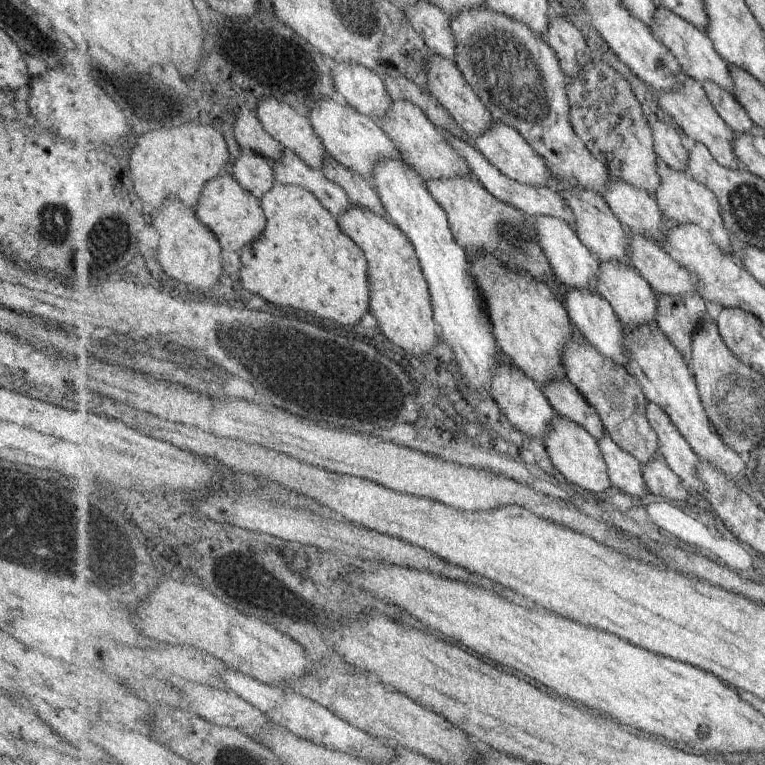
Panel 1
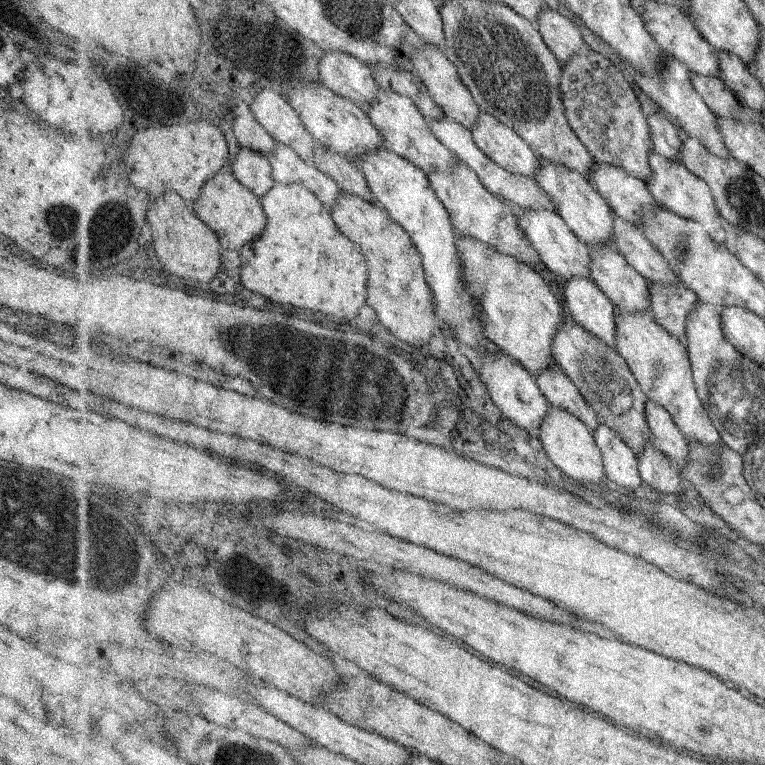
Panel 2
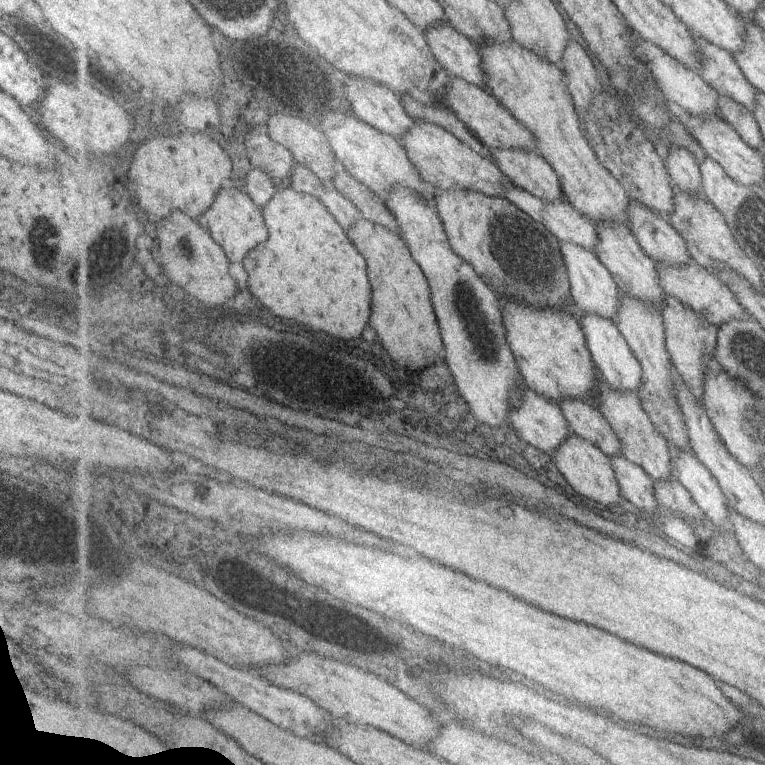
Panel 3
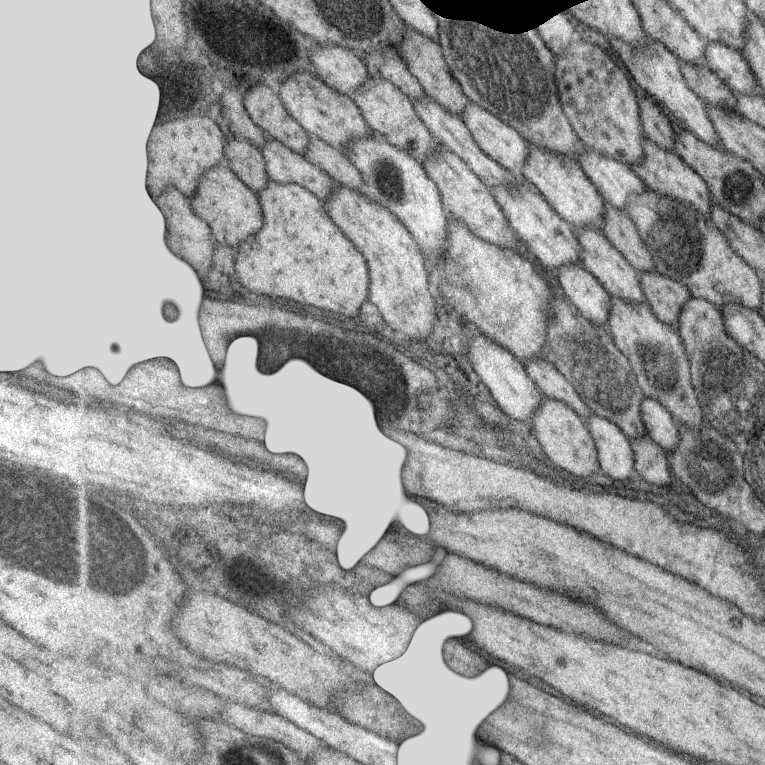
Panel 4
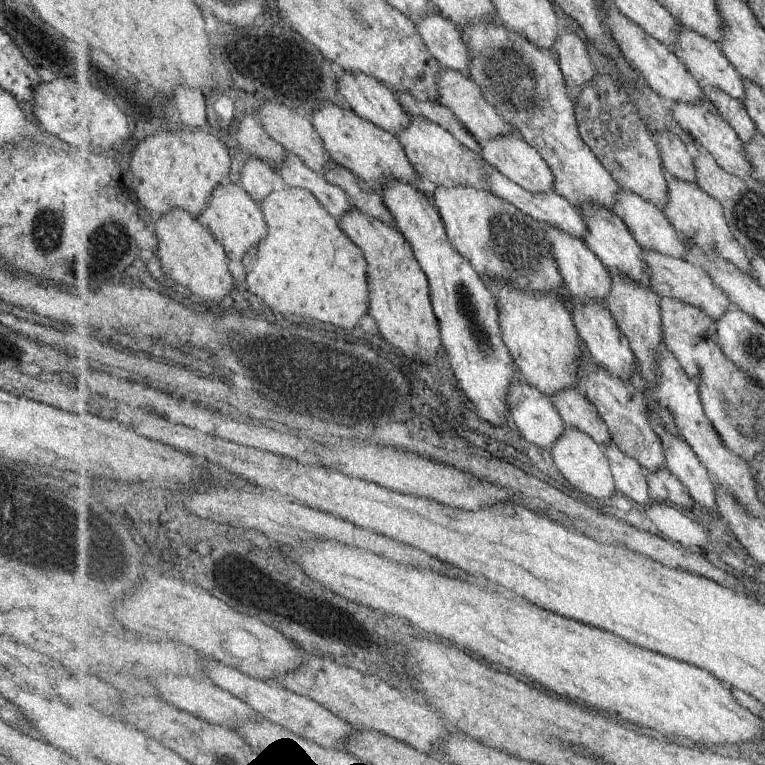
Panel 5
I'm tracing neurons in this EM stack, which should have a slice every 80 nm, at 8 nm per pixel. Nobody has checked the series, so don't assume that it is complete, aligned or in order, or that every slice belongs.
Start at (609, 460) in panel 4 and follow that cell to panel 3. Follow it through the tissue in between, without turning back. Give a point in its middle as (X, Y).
(638, 487)

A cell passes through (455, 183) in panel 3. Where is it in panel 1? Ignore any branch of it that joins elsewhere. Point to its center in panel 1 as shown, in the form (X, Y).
(419, 141)

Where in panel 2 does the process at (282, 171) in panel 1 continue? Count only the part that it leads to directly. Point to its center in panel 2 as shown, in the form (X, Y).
(288, 168)

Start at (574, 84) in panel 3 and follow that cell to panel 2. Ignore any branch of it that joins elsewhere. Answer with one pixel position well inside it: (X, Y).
(563, 35)

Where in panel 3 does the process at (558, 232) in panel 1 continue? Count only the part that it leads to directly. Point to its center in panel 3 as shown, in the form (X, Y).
(593, 288)

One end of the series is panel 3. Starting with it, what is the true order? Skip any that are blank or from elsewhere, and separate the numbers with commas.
3, 5, 1, 2, 4

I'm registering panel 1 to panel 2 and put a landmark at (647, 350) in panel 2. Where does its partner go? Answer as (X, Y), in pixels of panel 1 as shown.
(647, 350)

